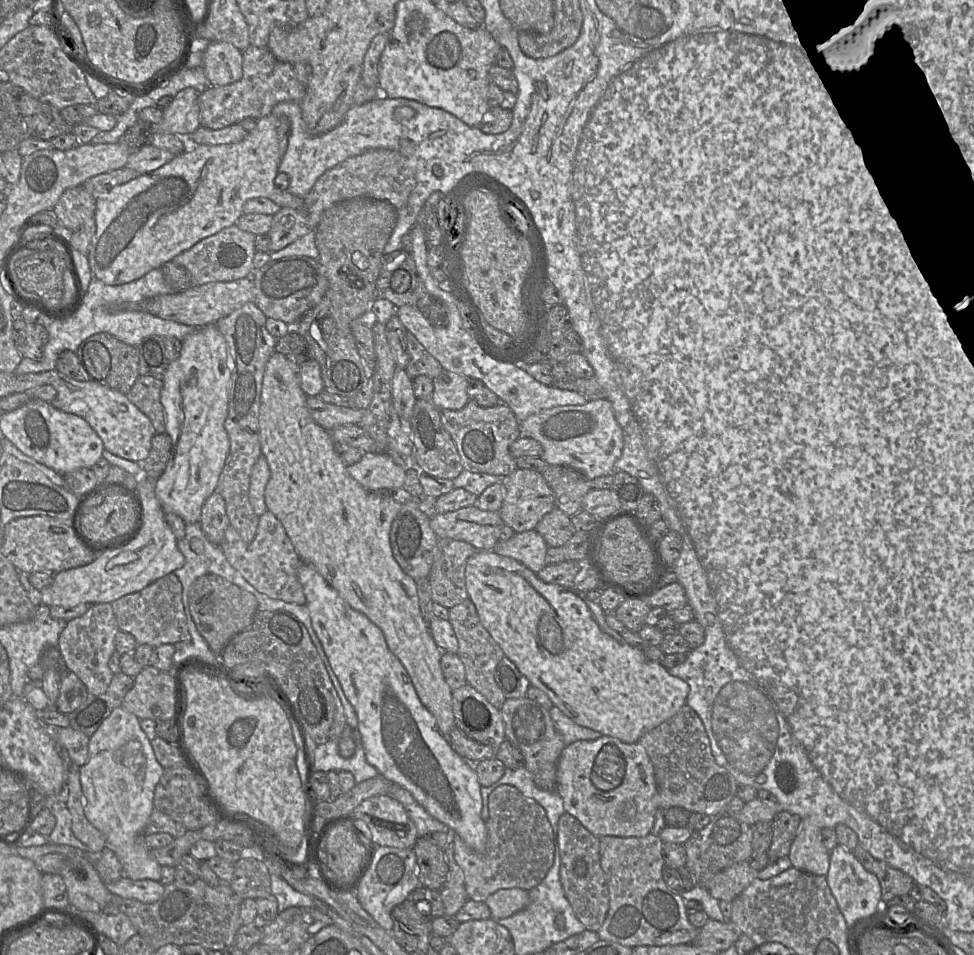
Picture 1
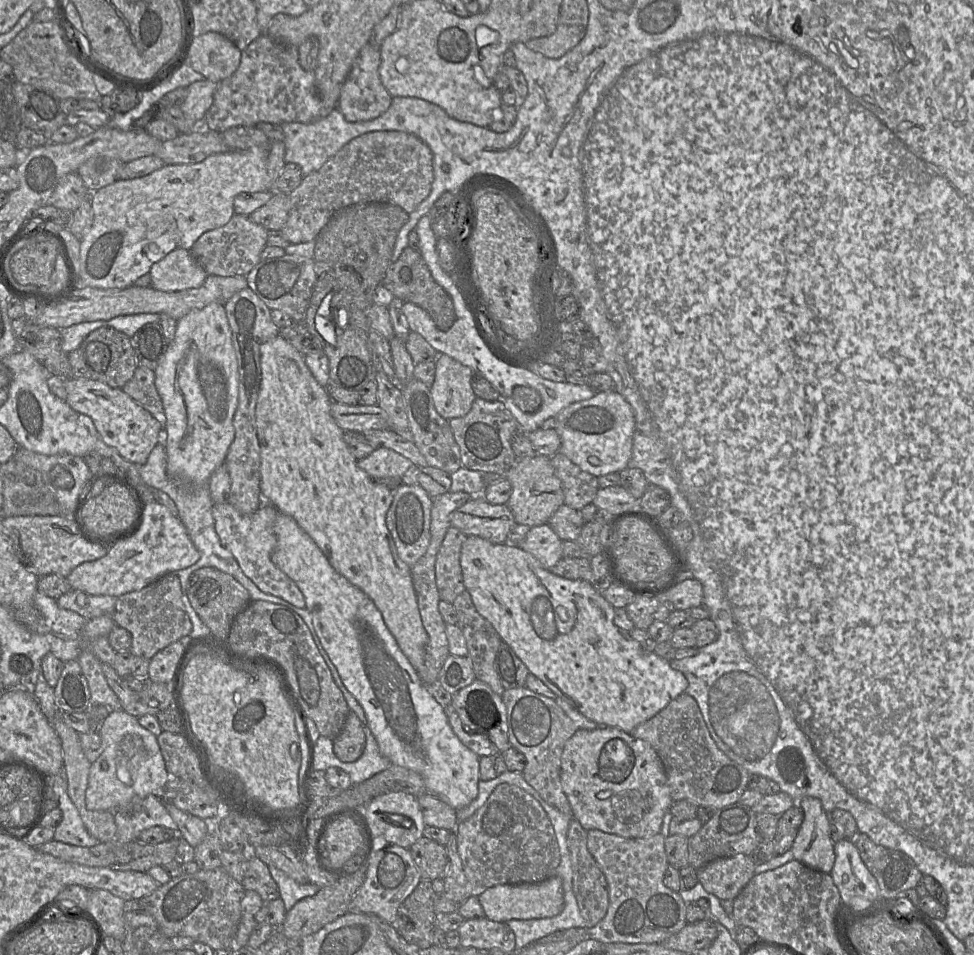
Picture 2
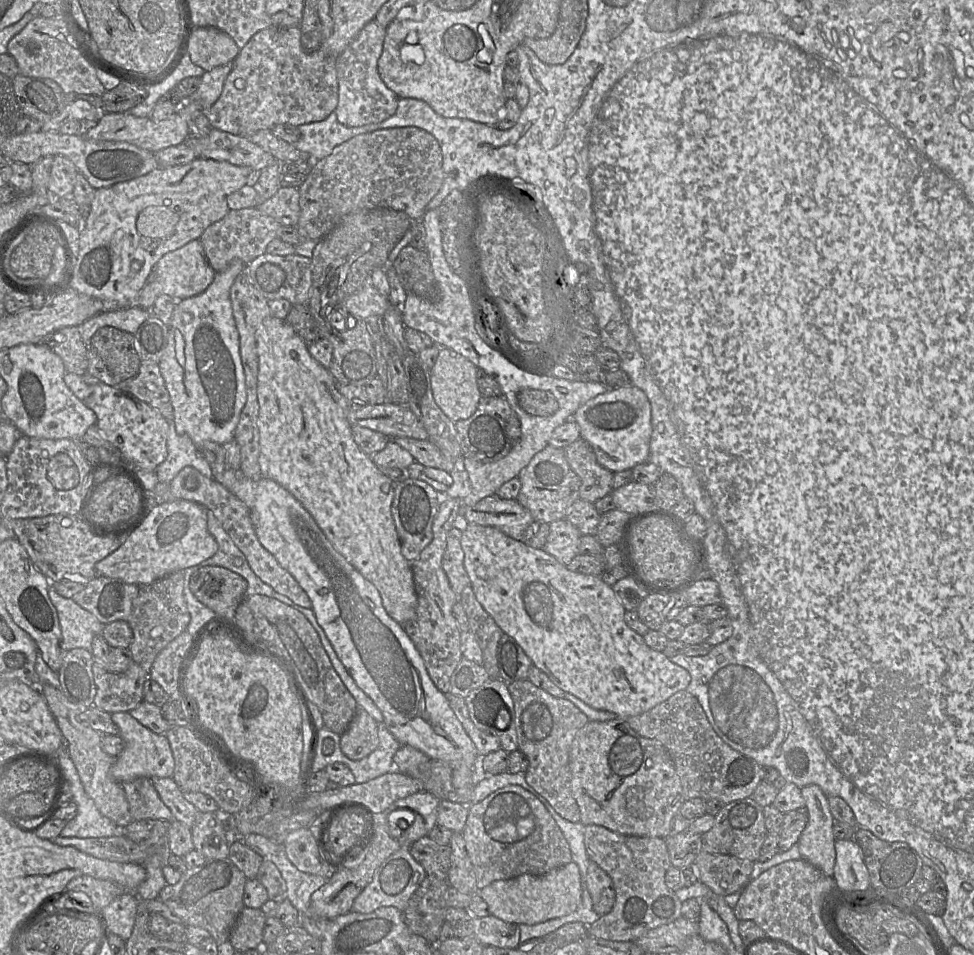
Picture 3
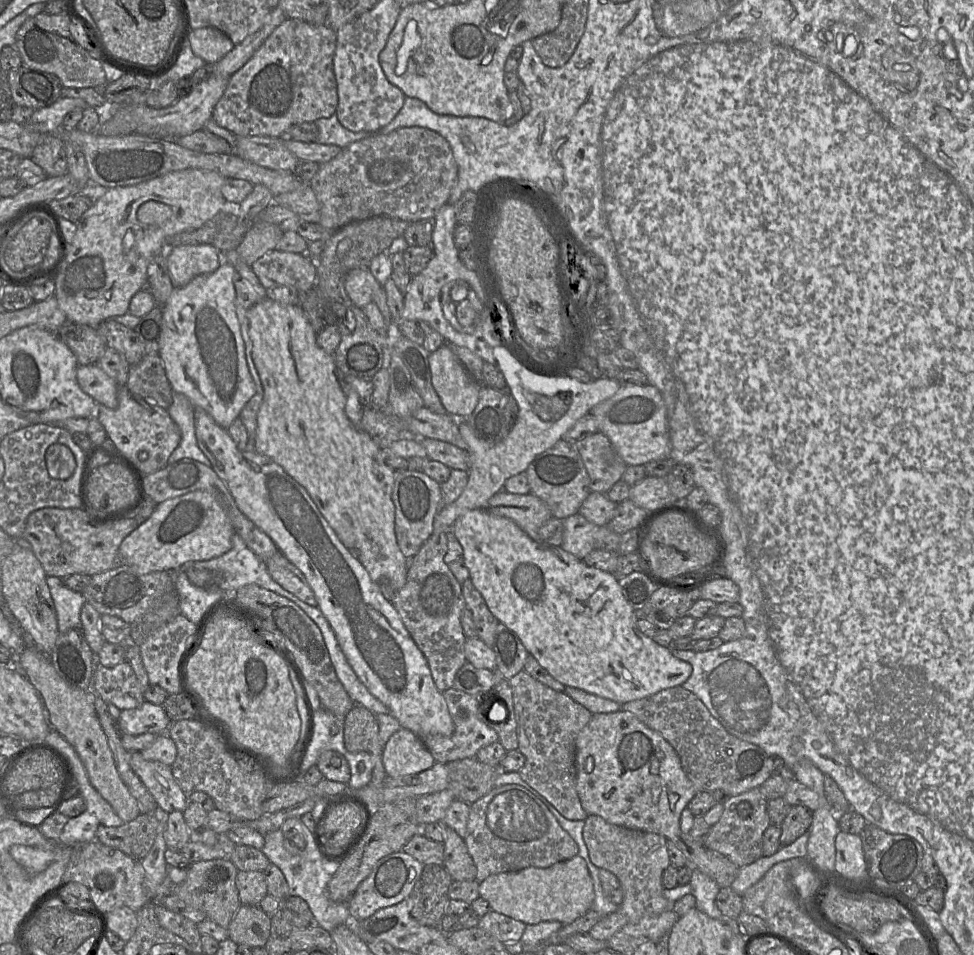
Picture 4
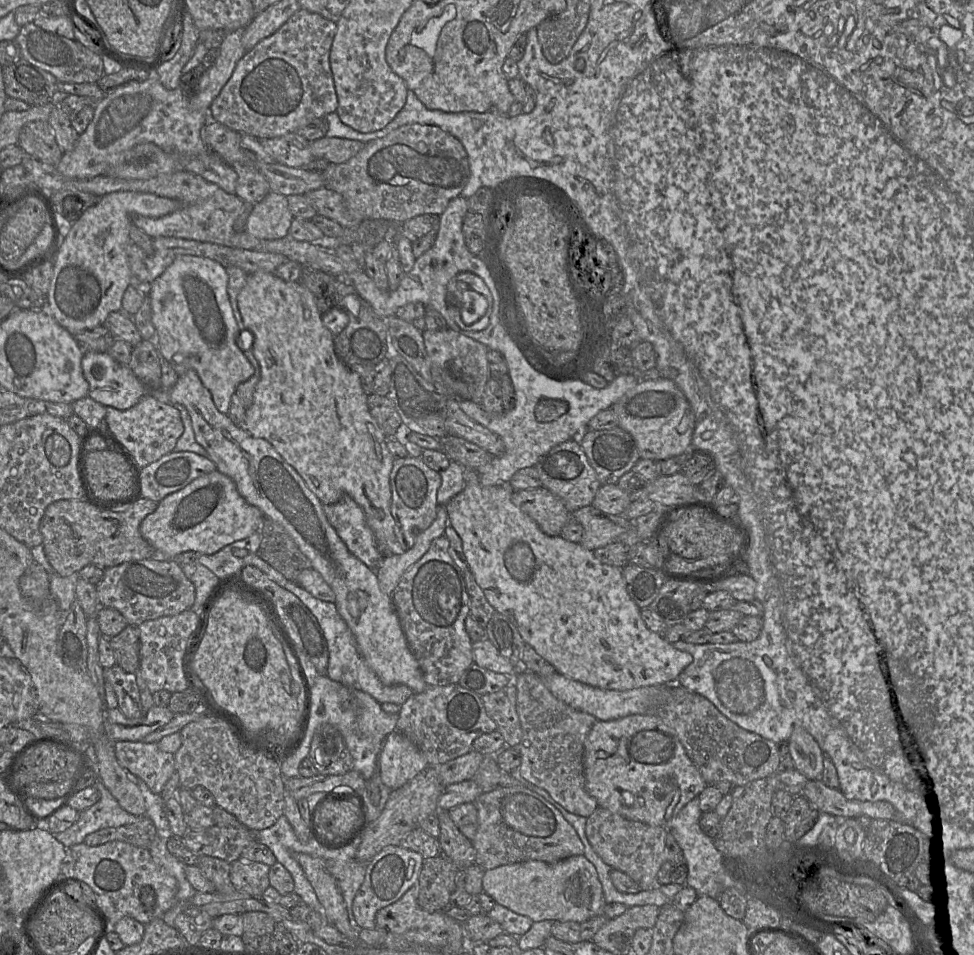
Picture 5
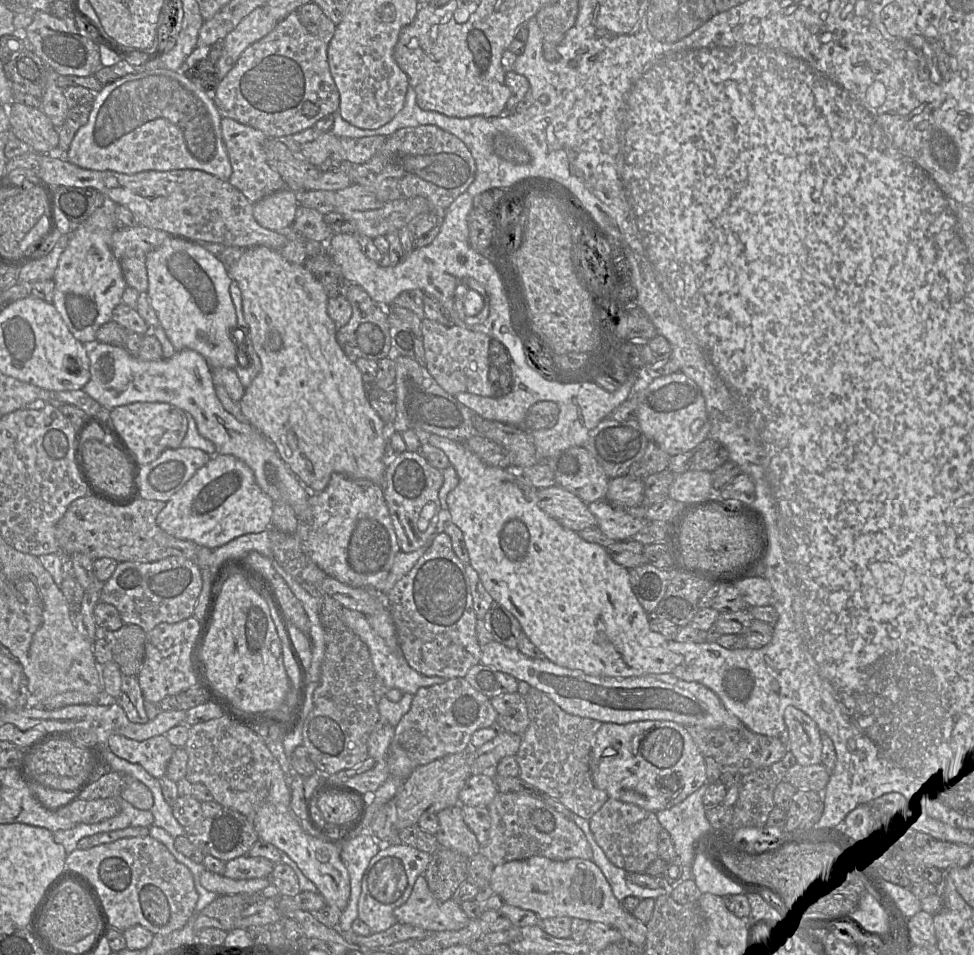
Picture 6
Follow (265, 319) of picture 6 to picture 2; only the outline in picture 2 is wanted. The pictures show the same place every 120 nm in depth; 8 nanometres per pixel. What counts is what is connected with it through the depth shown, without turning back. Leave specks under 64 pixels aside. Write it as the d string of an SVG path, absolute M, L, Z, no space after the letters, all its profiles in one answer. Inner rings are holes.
M280 335L263 343L260 346L261 383L256 403L256 434L260 447L260 491L261 506L272 505L279 512L291 516L321 549L332 567L347 578L352 584L362 590L375 604L383 620L395 638L399 648L406 656L410 664L419 674L424 665L425 648L428 642L428 634L423 626L418 609L417 597L413 587L411 568L398 556L395 543L386 524L386 515L393 501L394 491L383 484L375 483L372 478L358 466L358 461L353 457L344 441L344 431L336 424L330 413L332 400L327 388L322 387L313 377L303 357L292 345Z

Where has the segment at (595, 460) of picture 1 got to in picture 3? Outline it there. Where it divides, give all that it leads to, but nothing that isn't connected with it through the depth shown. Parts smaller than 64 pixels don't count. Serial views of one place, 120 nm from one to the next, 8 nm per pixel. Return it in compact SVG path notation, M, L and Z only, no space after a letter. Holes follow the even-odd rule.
M633 385L608 389L579 407L570 419L579 425L581 439L590 444L598 463L613 473L632 470L649 460L651 405L641 389Z

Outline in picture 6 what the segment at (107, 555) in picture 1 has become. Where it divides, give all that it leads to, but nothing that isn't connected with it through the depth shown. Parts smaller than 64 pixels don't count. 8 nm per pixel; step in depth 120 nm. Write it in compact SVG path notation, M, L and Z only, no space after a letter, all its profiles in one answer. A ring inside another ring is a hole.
M233 455L210 456L208 463L197 470L190 480L165 503L156 517L157 525L175 538L191 540L198 546L210 549L218 548L241 535L269 529L274 501L259 487L251 468Z

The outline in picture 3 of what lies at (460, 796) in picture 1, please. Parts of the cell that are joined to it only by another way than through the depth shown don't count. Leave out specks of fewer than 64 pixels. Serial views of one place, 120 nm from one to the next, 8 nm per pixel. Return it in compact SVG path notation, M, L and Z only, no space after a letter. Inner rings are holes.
M207 441L198 446L198 449L206 458L208 463L211 466L213 479L221 483L227 490L229 490L233 495L235 495L239 500L241 500L249 509L250 517L252 524L254 526L257 537L261 543L261 545L270 552L279 565L284 568L287 572L289 572L294 579L298 582L300 587L307 593L311 602L312 602L312 610L314 611L315 617L317 619L318 624L324 630L327 638L329 639L331 645L333 646L338 658L343 663L348 673L351 675L357 686L366 693L372 701L376 704L383 715L383 722L385 723L387 729L391 732L391 734L399 741L401 745L409 745L412 746L423 753L425 753L430 759L441 760L448 763L452 769L452 782L456 788L464 788L475 786L477 781L477 777L480 776L478 772L478 763L479 763L479 754L478 751L464 730L462 724L457 719L455 713L449 706L446 695L441 692L431 680L424 661L416 649L414 643L407 635L403 626L393 620L388 613L386 612L382 598L380 593L376 589L376 587L367 579L365 579L362 574L357 571L345 558L341 555L331 544L331 542L327 539L325 534L319 528L311 514L303 507L303 505L285 488L279 485L277 482L267 478L260 478L259 480L252 480L247 478L240 469L233 470L226 466L225 464L225 454L223 445L220 445L215 442Z

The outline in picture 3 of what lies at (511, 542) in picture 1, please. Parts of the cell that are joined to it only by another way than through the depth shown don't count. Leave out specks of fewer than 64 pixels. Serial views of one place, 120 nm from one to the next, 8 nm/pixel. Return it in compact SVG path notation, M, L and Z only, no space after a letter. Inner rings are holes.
M566 519L549 523L549 535L542 548L563 565L567 565L579 554L579 530Z

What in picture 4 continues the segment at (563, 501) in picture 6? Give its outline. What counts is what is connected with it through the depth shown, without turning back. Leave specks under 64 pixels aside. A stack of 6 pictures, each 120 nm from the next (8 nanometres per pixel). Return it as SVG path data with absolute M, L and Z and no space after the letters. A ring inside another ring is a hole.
M504 490L494 494L483 508L513 520L530 538L540 541L539 529L552 518L549 507L535 495L511 494Z

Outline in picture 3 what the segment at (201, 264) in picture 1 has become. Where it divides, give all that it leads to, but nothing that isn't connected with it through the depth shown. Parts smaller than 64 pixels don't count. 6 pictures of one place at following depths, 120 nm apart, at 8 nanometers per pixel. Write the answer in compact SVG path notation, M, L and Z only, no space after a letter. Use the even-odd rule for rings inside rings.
M257 207L230 210L224 218L210 225L199 238L209 265L216 273L226 269L234 260L240 259L247 265L266 252L268 244L278 236L282 225L274 218L264 214Z

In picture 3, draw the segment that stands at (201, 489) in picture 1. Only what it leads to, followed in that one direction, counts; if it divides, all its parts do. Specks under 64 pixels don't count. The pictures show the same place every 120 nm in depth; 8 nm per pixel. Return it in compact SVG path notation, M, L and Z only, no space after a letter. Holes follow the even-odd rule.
M236 259L226 269L216 273L213 282L204 292L175 301L172 320L168 326L167 346L158 362L173 407L175 430L180 435L189 436L197 447L207 441L224 445L234 439L234 432L246 403L240 339L230 299L231 286L237 276L245 273L246 267L246 263Z

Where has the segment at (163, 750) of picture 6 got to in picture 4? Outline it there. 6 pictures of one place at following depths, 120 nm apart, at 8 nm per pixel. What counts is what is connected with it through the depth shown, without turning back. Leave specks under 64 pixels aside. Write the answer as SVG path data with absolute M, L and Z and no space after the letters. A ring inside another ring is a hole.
M130 752L130 765L162 810L168 814L185 811L191 801L176 782L172 766L146 760L141 752Z

